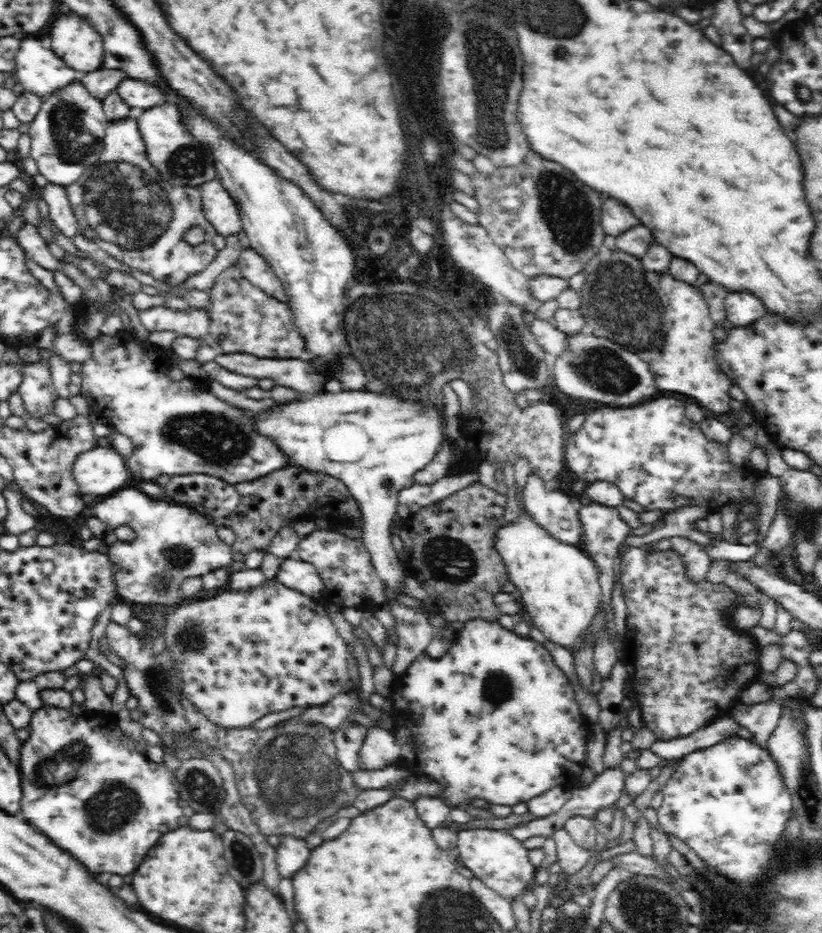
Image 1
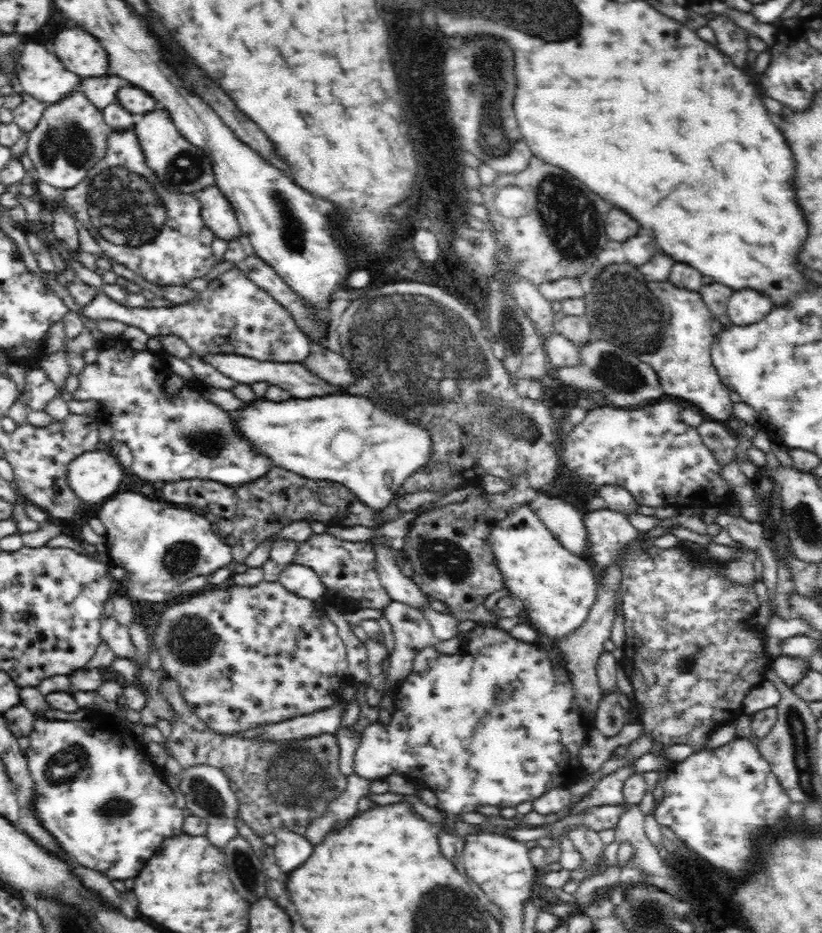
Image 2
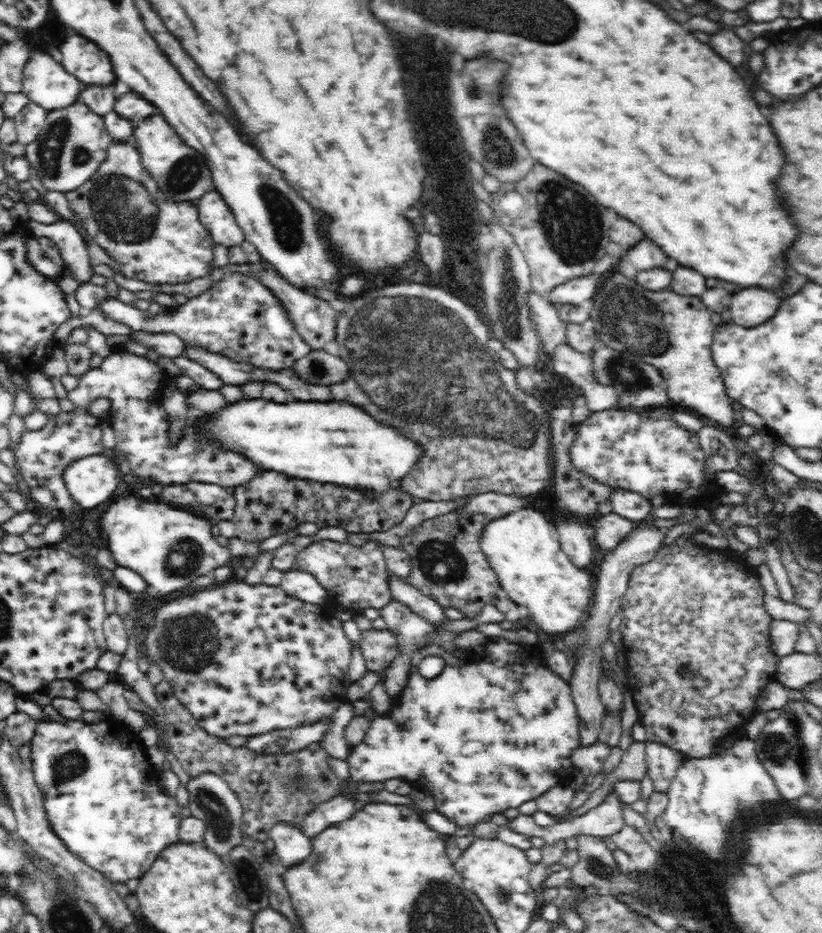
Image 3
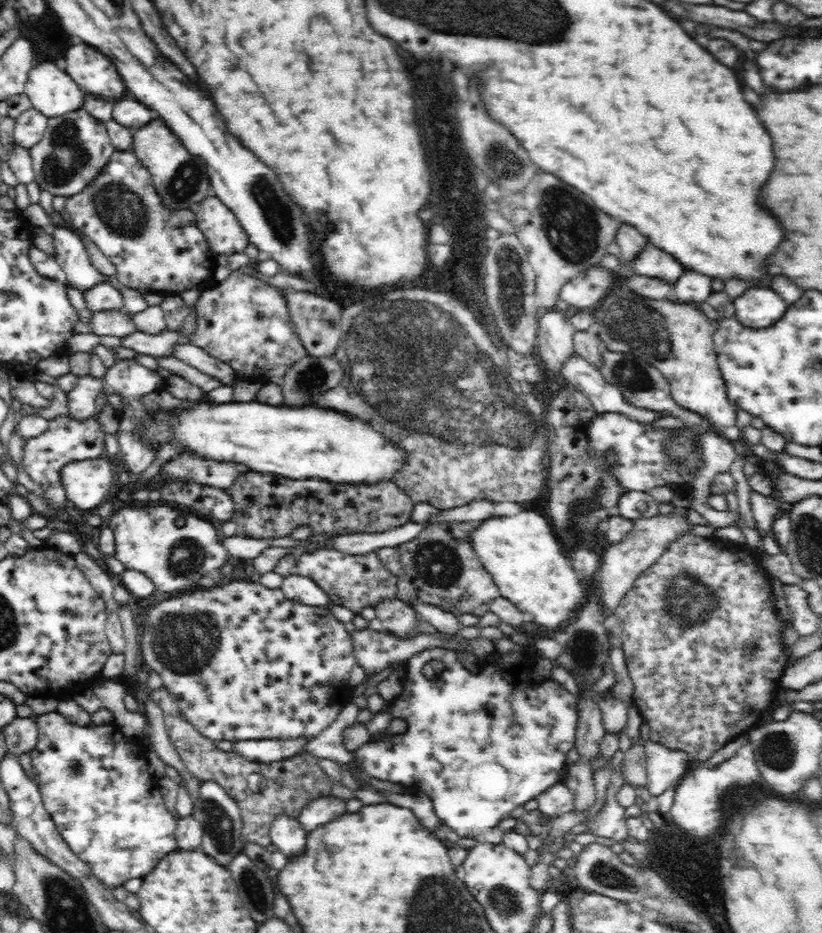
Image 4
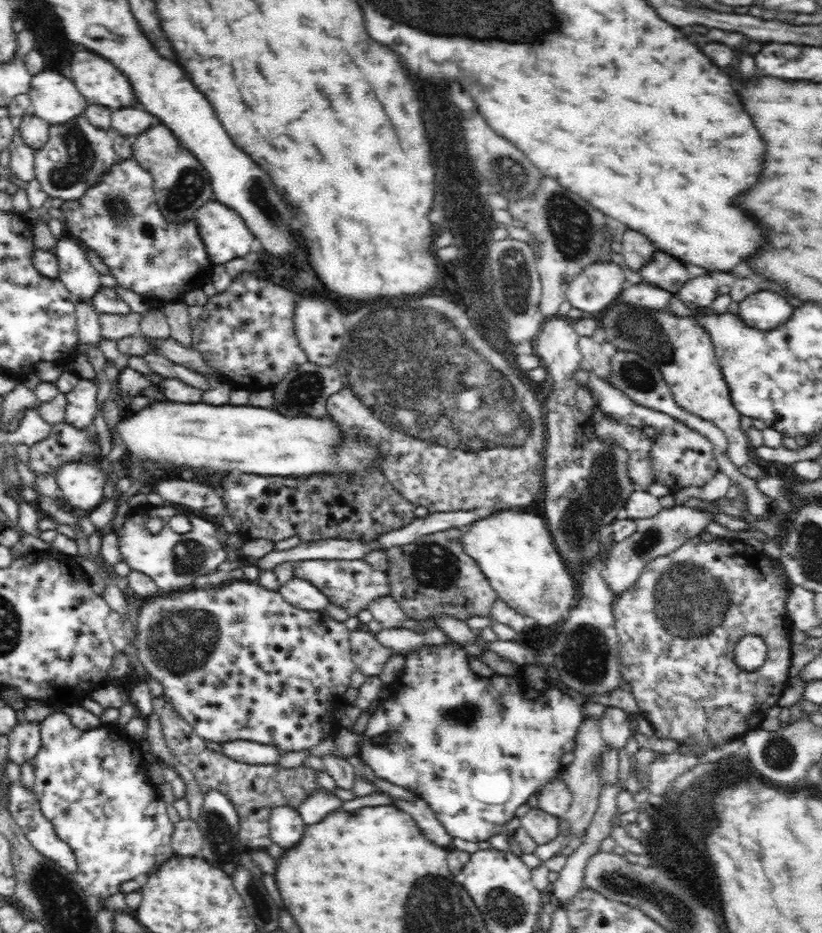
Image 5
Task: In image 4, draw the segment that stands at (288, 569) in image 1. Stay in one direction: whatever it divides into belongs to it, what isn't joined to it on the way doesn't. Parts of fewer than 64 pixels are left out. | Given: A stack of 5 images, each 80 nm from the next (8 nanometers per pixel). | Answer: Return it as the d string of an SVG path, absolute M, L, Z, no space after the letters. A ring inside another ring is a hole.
M298 574L284 577L281 589L288 599L312 607L324 607L329 603L329 596L311 579Z

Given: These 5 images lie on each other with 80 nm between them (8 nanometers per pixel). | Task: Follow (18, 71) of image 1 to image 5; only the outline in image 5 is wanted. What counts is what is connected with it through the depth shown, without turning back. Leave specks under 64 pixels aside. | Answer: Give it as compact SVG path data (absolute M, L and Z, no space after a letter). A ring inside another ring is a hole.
M44 69L31 77L30 111L50 125L66 124L84 114L89 105L75 82L62 73Z

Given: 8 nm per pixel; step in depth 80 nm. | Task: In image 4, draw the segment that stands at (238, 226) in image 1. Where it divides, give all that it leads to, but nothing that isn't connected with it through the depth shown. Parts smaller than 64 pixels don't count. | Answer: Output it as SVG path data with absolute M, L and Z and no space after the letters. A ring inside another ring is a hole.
M204 197L192 210L216 258L243 253L249 245L240 221L218 197Z

